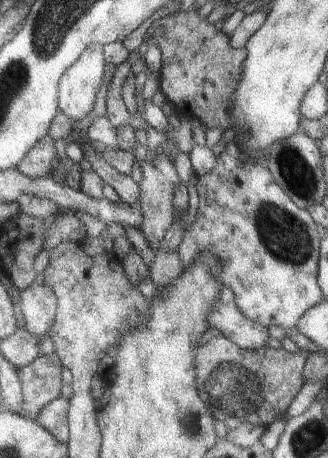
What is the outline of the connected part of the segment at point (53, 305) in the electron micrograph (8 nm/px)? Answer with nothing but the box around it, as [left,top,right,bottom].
[19,283,58,336]

